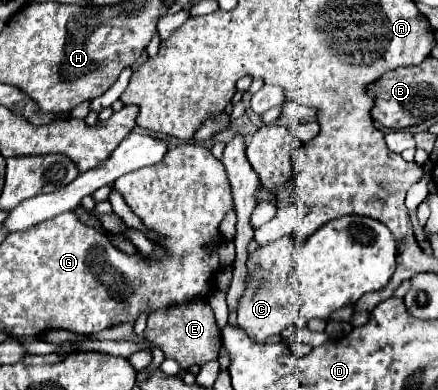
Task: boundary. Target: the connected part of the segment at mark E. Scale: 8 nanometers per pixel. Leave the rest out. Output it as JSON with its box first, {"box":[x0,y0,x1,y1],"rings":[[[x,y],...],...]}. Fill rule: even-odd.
{"box":[145,299,221,369],"rings":[[[195,299],[189,305],[175,305],[173,309],[157,311],[148,317],[145,339],[163,349],[167,359],[175,359],[183,369],[191,365],[205,365],[207,361],[217,359],[221,347],[221,333],[217,331],[213,311],[207,301]]]}

